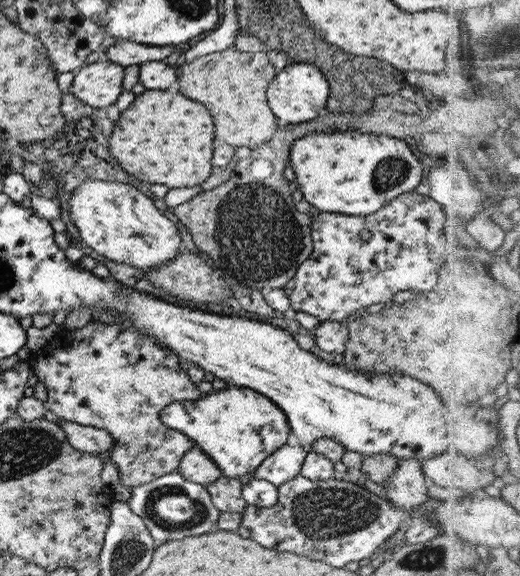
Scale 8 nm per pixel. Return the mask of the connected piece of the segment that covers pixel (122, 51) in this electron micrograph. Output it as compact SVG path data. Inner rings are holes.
M118 40L112 46L102 50L104 60L119 66L142 65L146 62L161 61L173 52L173 45L149 46L127 40Z

